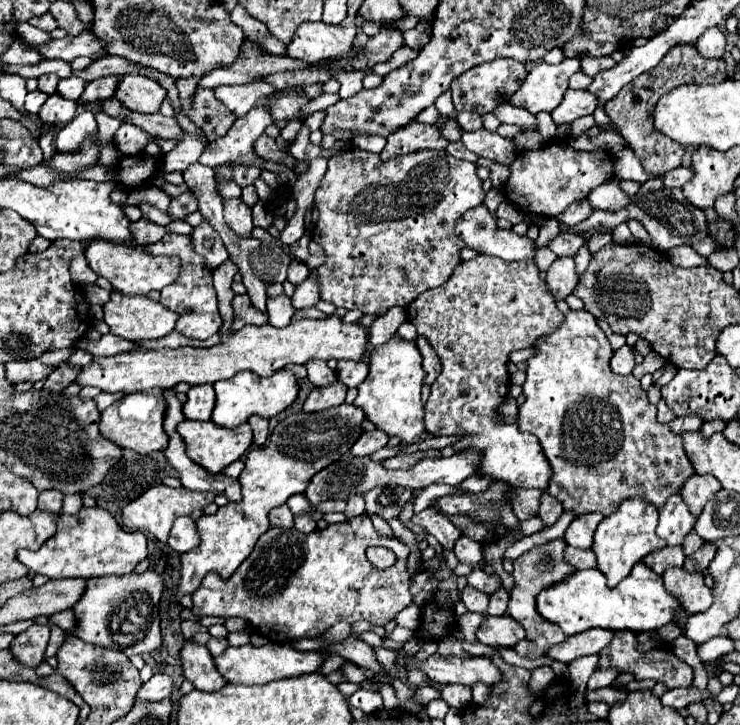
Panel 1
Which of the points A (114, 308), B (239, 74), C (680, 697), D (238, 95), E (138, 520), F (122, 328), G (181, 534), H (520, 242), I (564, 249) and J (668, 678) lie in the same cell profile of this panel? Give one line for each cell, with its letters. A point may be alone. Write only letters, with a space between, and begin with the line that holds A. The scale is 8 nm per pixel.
A F
B
C
D
E
G
H
I
J

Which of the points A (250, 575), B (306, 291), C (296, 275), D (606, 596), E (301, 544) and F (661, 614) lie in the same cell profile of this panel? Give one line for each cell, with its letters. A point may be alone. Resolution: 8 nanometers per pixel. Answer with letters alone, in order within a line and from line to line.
A E
B
C
D F

